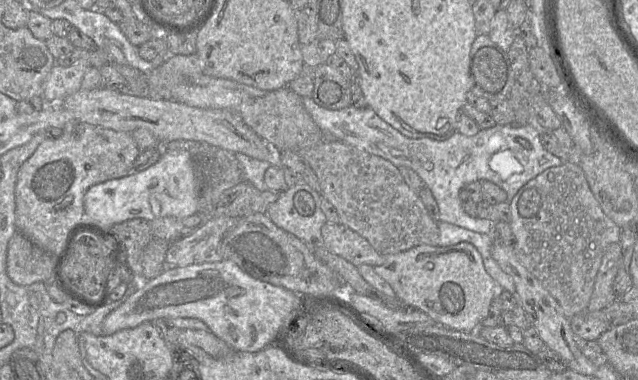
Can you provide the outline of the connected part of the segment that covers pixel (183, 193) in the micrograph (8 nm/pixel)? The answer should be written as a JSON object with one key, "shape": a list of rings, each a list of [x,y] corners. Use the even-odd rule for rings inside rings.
{"shape":[[[167,151],[158,162],[146,170],[132,172],[118,179],[108,180],[91,186],[84,196],[86,221],[92,221],[101,227],[111,229],[115,224],[130,219],[152,221],[161,217],[185,218],[198,213],[198,179],[195,165],[188,151]]]}

